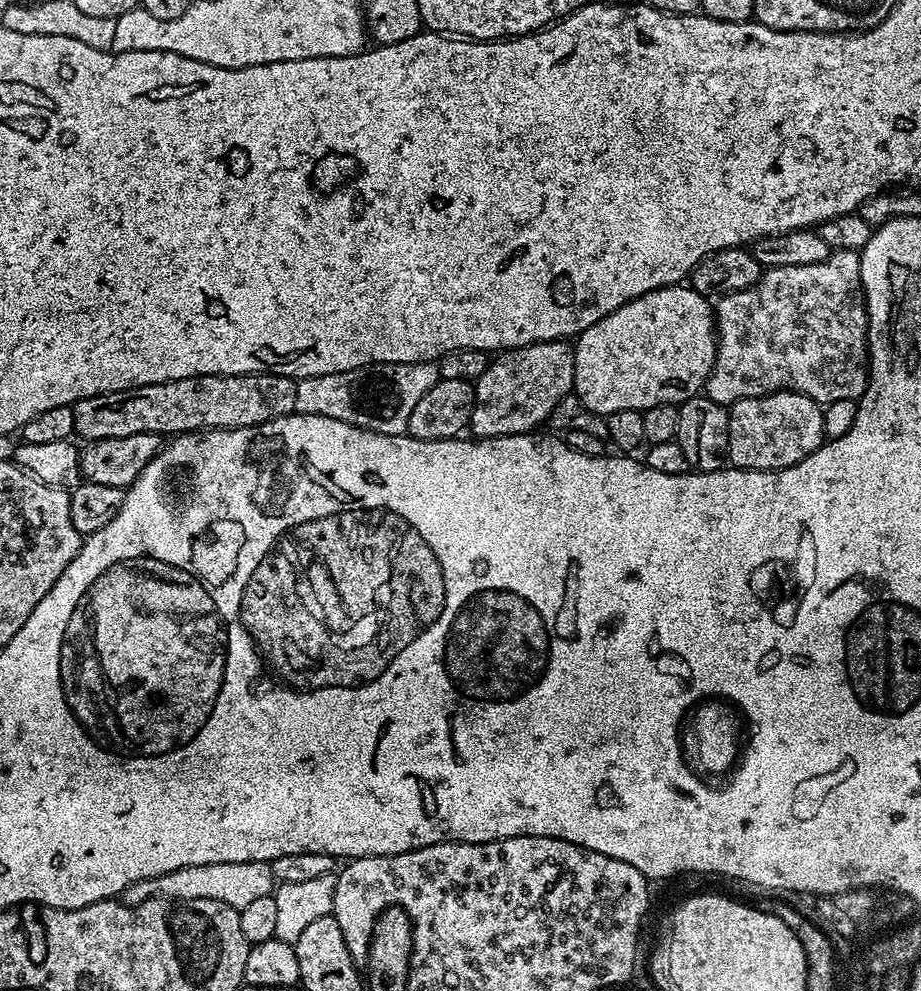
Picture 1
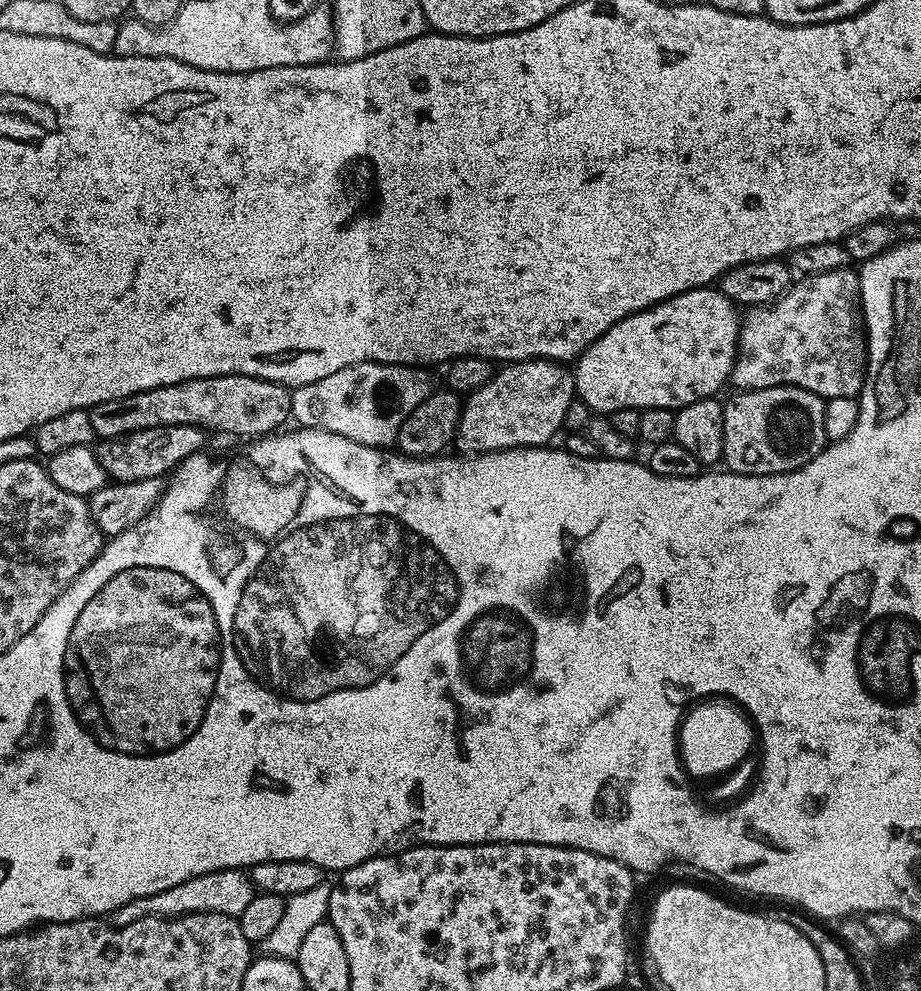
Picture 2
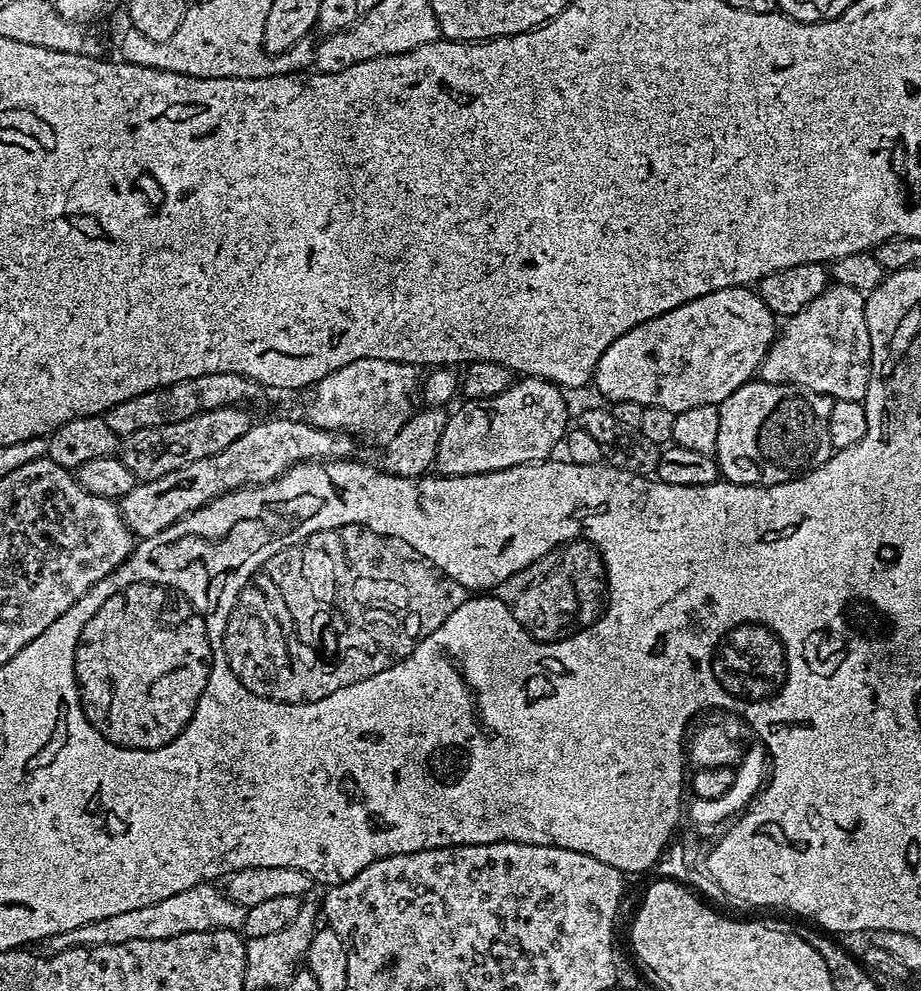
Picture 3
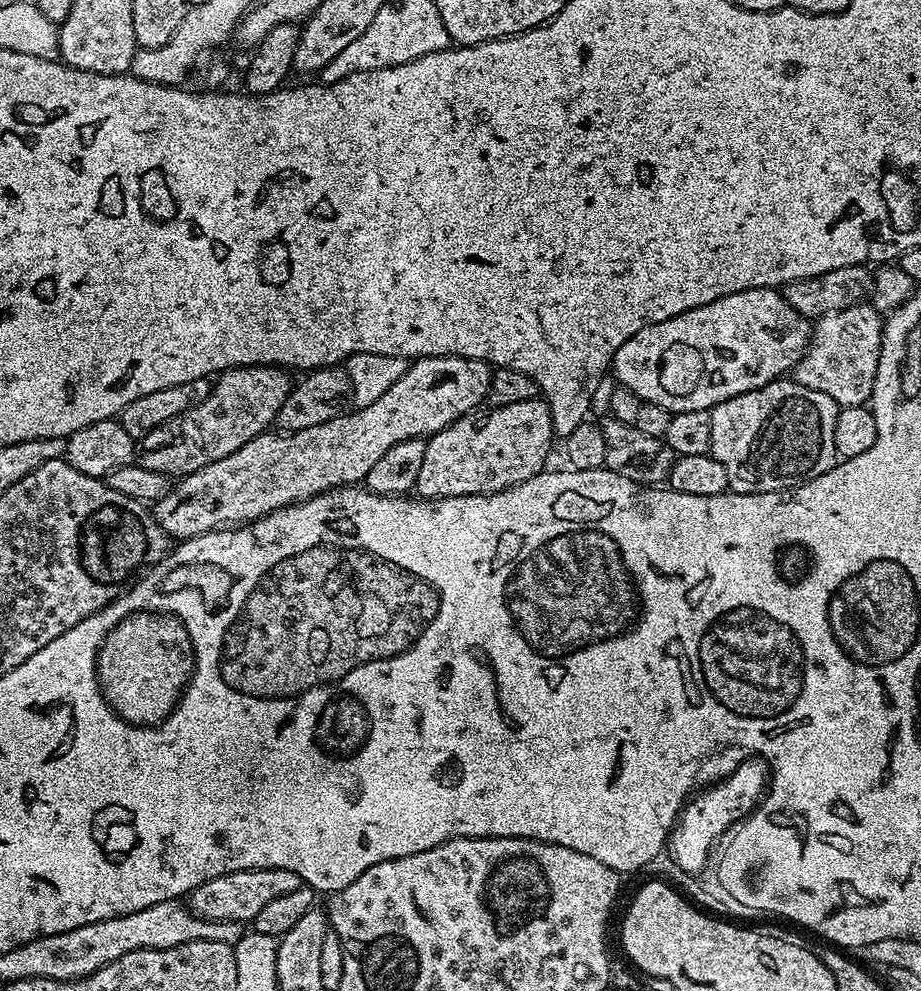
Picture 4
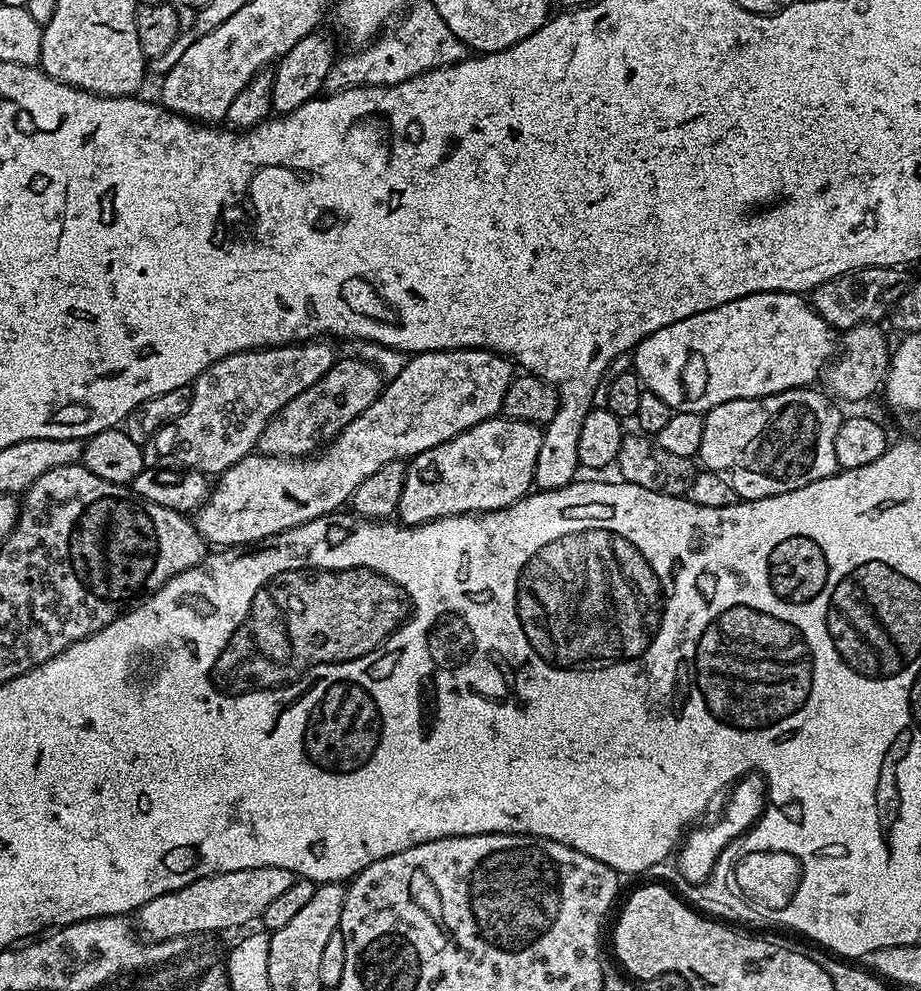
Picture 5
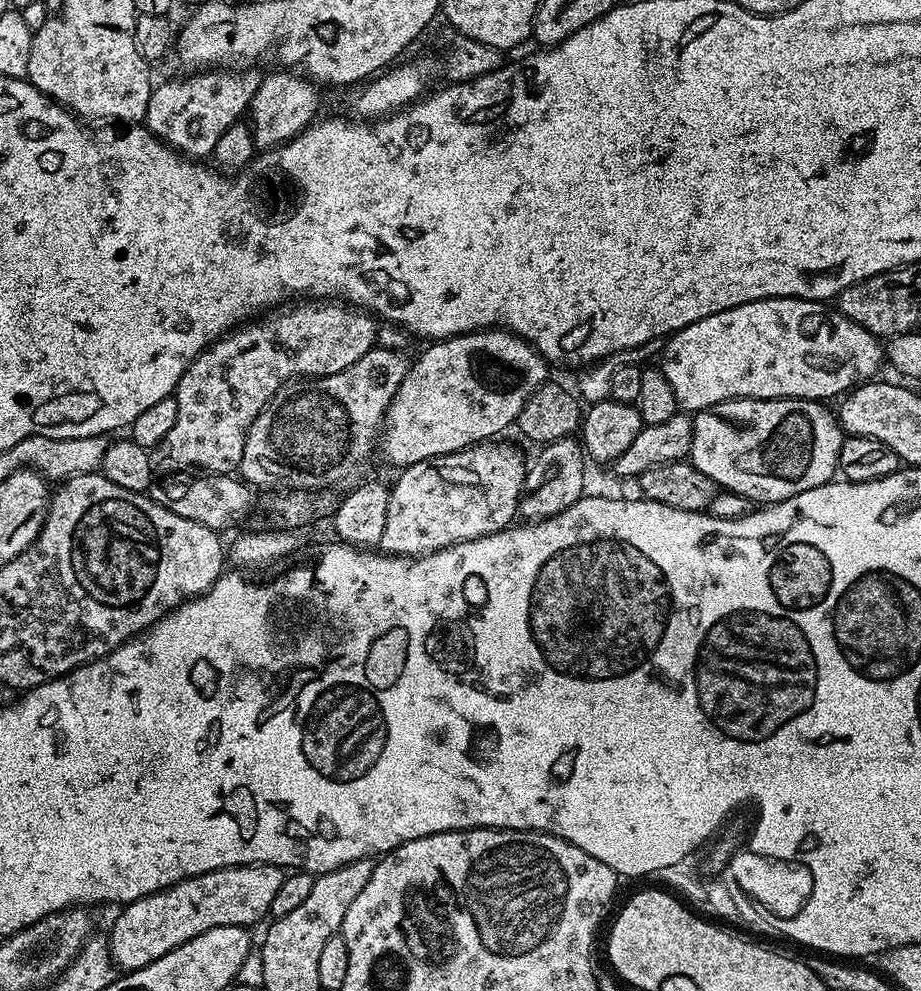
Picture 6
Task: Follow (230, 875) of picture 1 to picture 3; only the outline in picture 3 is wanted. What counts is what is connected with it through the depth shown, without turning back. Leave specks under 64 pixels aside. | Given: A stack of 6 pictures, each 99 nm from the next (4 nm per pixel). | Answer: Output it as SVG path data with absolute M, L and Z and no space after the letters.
M212 882L190 886L190 890L182 890L182 894L162 898L162 902L154 902L154 906L142 906L142 910L126 910L126 914L114 914L98 922L83 924L78 926L78 930L49 938L46 942L47 951L61 952L67 948L89 944L106 946L131 940L161 940L174 938L178 934L194 934L198 930L243 929L248 909L231 900L223 887L216 887L220 886Z

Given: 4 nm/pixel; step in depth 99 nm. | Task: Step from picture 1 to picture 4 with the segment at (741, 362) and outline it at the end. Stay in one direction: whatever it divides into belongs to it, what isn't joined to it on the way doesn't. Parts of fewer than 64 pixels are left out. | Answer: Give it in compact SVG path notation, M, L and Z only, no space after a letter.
M868 302L819 317L812 324L808 349L794 369L796 383L826 394L840 408L867 405L872 399L874 378L878 374L883 329L881 313Z

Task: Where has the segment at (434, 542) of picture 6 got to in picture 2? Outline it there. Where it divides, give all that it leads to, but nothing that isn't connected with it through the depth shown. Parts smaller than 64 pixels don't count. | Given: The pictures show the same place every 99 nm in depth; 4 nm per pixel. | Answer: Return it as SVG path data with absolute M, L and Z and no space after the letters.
M518 360L508 362L501 370L493 371L490 382L478 390L467 393L460 409L460 421L456 427L454 448L460 454L501 452L511 448L538 448L547 445L559 428L565 427L564 419L572 401L577 399L576 378L563 363L555 360Z

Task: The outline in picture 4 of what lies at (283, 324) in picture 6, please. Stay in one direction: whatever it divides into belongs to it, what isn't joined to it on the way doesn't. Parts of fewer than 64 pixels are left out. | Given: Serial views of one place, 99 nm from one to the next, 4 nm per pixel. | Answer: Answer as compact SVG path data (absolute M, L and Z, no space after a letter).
M267 364L229 368L219 373L211 394L203 402L139 437L139 464L146 470L176 478L189 476L210 462L218 462L218 458L226 458L226 454L234 454L234 450L246 446L246 442L275 425L278 410L294 387L294 380L288 376L291 375L285 369Z

